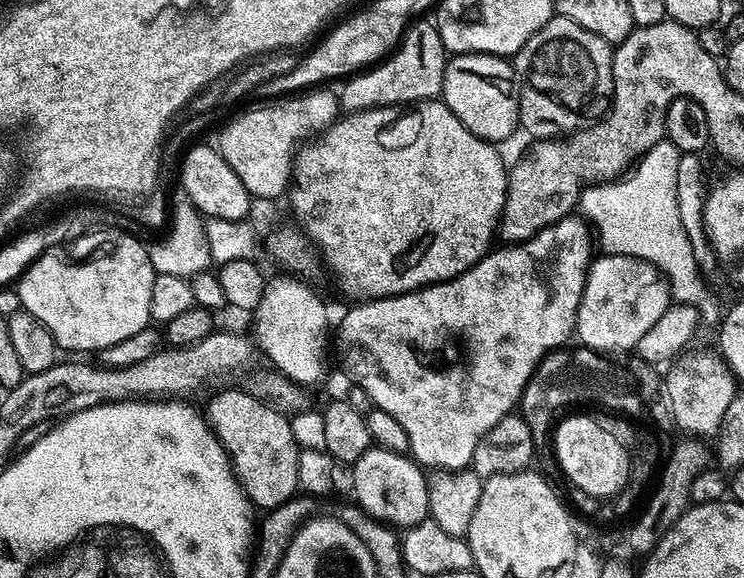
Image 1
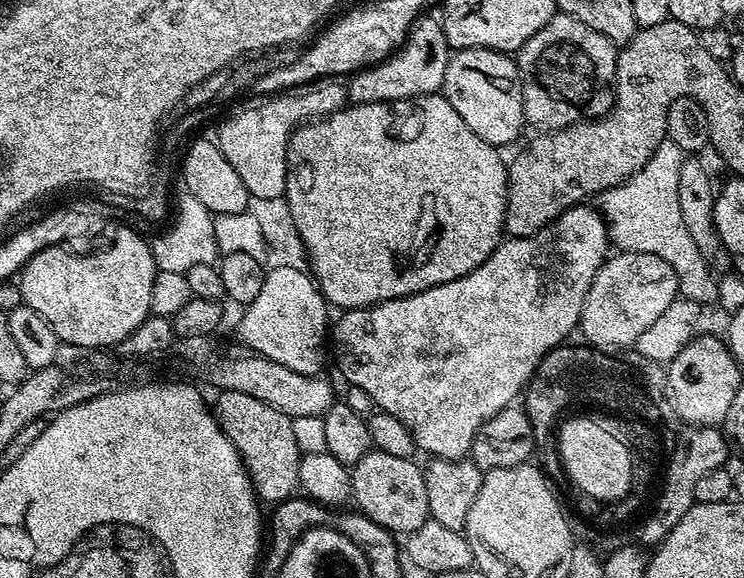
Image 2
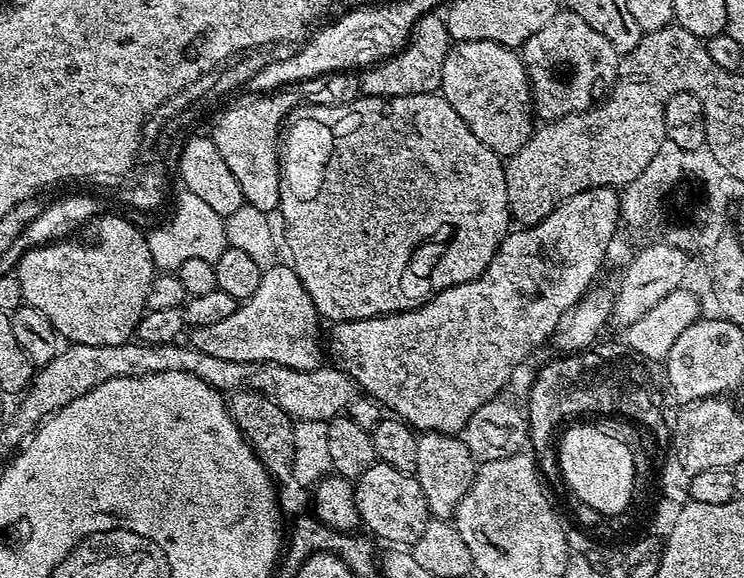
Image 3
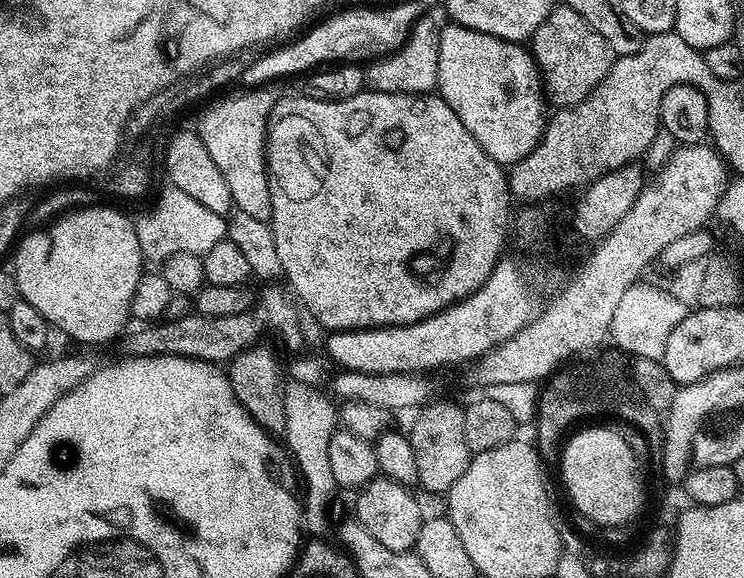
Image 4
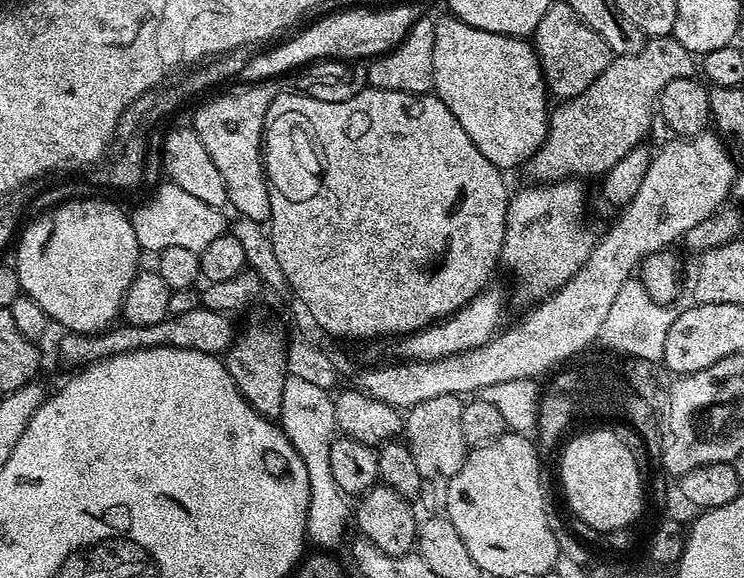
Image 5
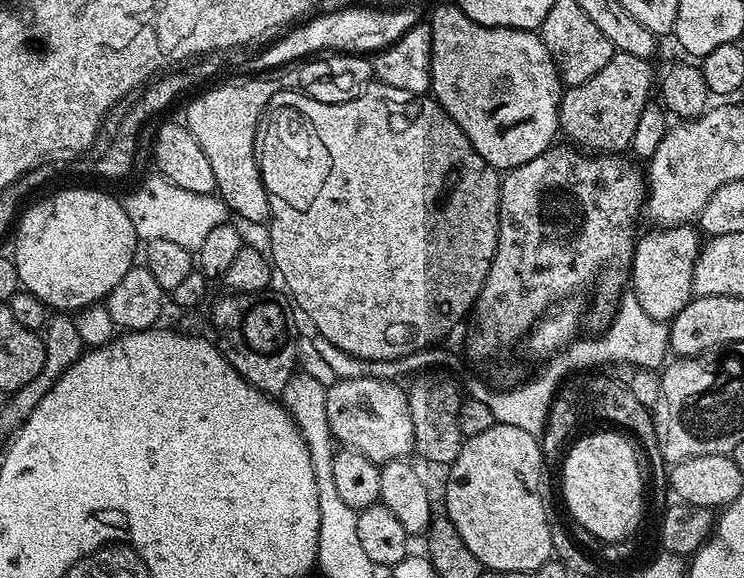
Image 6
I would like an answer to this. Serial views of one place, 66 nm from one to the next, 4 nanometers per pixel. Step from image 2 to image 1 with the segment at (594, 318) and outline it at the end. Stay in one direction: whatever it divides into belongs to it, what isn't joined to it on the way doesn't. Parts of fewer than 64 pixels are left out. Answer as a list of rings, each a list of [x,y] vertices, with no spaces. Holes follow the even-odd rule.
[[[597,255],[588,265],[586,282],[583,286],[582,300],[579,302],[576,315],[575,335],[580,336],[579,343],[585,348],[592,348],[596,352],[616,354],[612,352],[629,352],[635,349],[638,342],[642,342],[646,330],[666,314],[670,307],[670,285],[652,264],[639,260],[633,256]]]

